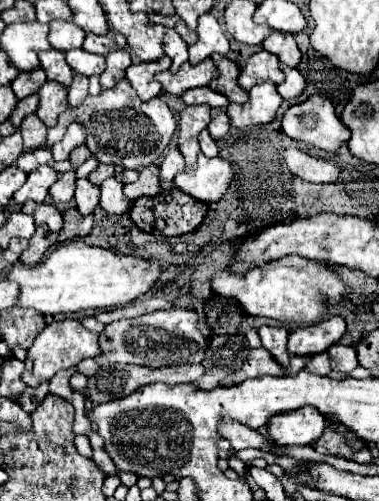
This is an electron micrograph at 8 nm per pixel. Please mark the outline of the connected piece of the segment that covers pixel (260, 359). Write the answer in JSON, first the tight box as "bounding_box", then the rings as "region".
{"bounding_box":[221,347,289,385],"region":[[[259,347],[259,349],[251,349],[247,353],[247,359],[245,359],[243,367],[237,373],[229,375],[227,379],[223,379],[221,385],[239,385],[239,383],[243,383],[249,377],[265,377],[265,375],[283,377],[283,375],[289,375],[289,369],[279,365],[273,359],[273,355],[267,353],[267,349]]]}

